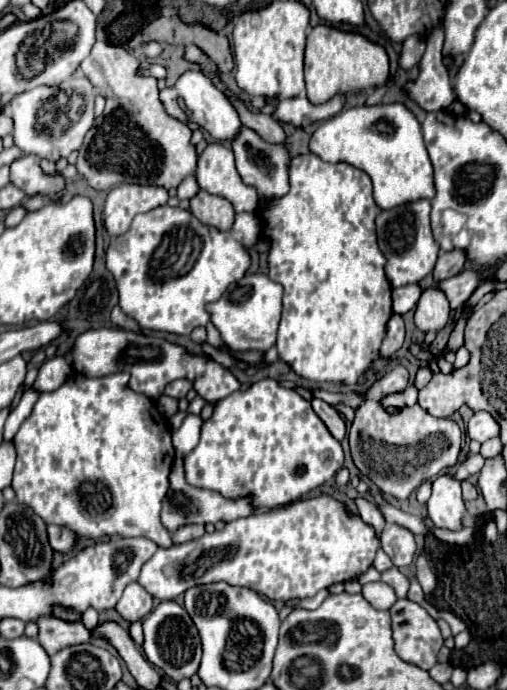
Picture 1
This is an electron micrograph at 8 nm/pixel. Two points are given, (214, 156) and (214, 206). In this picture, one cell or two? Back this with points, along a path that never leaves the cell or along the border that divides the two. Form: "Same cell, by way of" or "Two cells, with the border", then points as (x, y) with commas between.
Two cells, with the border (200, 190), (211, 195), (221, 196), (223, 199), (228, 199), (229, 203), (233, 205), (236, 214)

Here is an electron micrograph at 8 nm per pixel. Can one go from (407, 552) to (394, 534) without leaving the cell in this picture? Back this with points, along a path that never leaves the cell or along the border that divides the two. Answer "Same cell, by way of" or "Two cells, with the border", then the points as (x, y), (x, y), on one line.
Same cell, by way of (401, 540)

